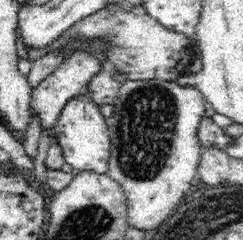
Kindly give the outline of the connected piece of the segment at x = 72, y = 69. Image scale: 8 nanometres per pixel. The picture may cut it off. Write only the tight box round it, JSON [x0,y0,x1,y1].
[31,41,105,129]

